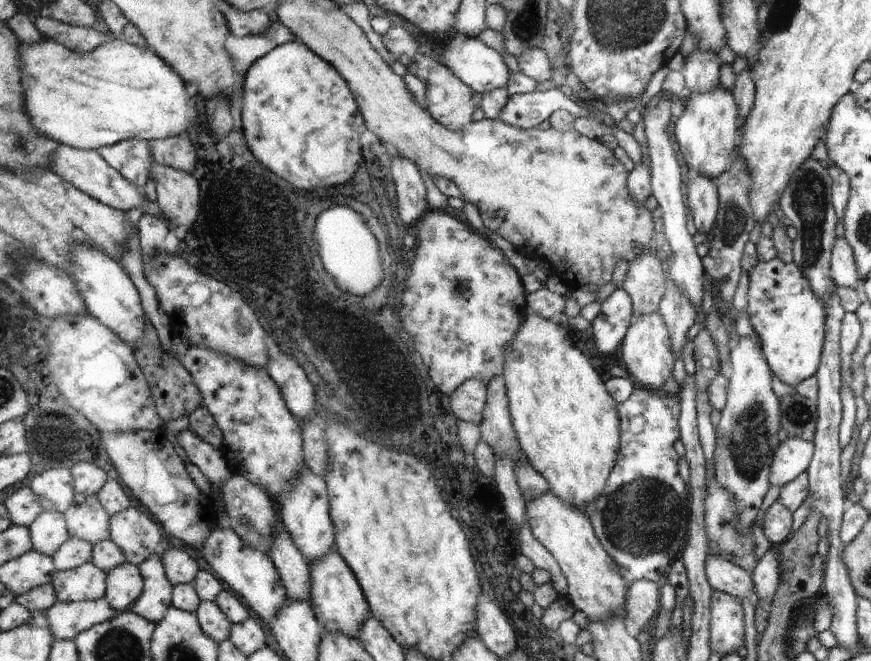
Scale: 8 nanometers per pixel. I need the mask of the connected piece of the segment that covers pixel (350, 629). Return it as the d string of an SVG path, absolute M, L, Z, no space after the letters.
M336 550L324 560L311 564L312 592L310 603L314 607L315 615L324 625L326 633L342 632L354 640L363 634L364 624L371 618L371 608L367 603L366 594L356 580L350 565Z

